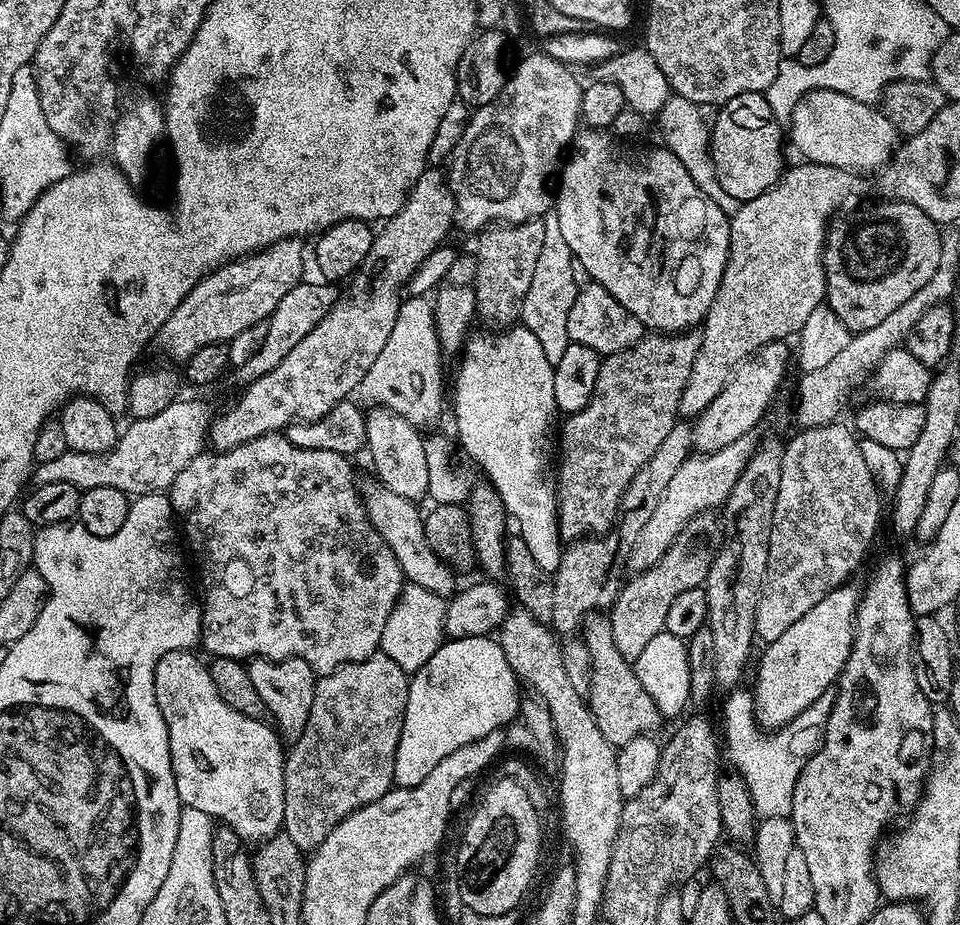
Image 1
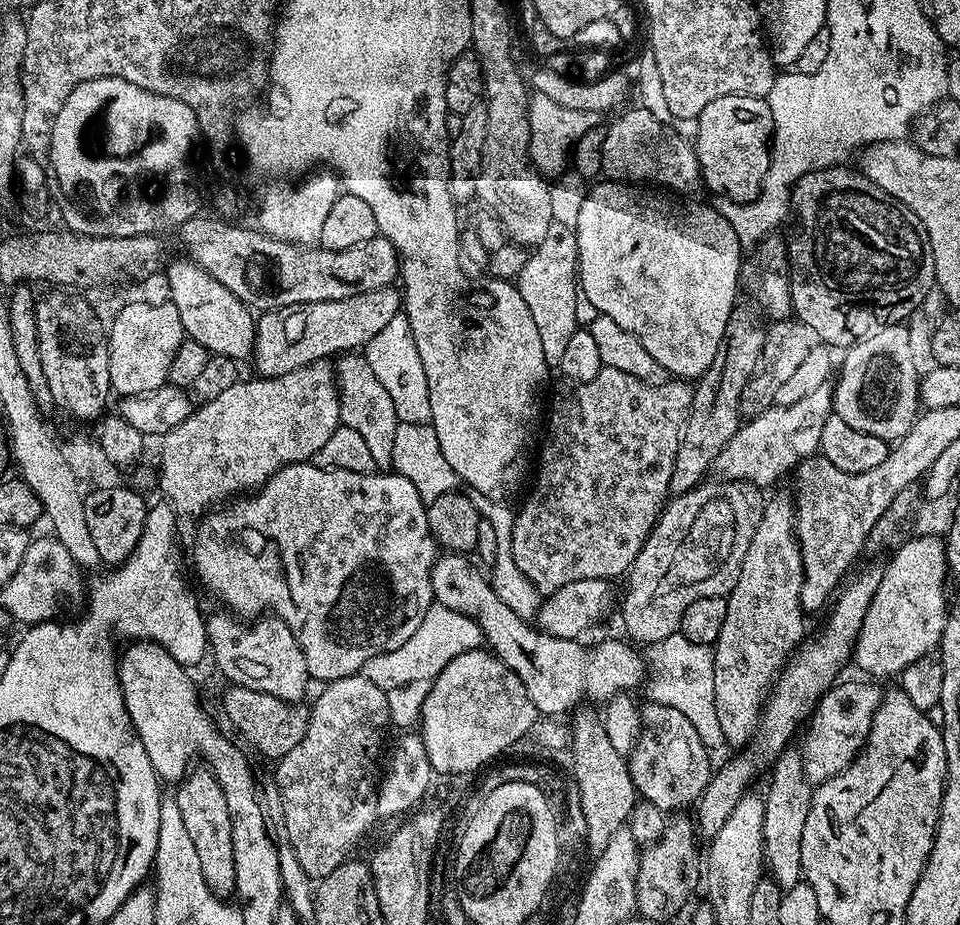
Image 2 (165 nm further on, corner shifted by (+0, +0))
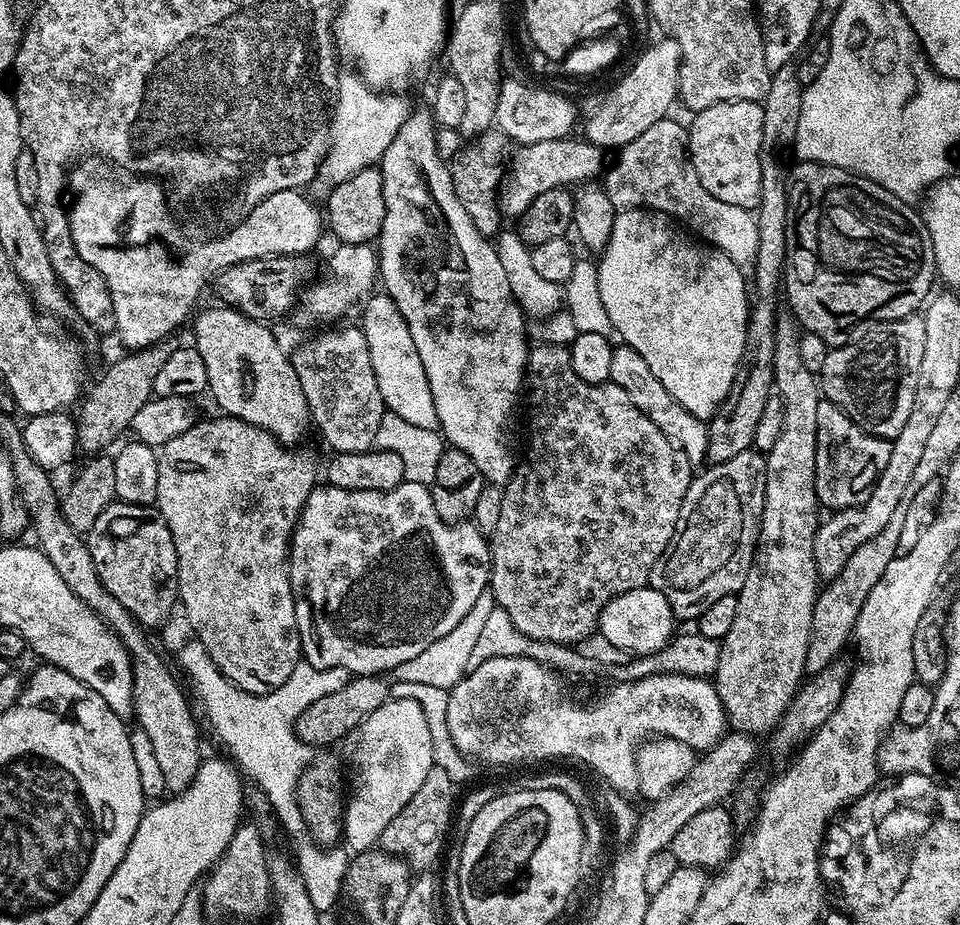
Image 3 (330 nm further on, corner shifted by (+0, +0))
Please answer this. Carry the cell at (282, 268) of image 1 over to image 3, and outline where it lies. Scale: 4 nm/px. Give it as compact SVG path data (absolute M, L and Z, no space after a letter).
M352 74L349 80L343 80L341 79L338 84L340 97L337 98L336 104L334 100L334 111L331 113L328 126L328 149L324 151L324 159L320 162L318 173L319 179L321 181L324 179L328 186L346 182L346 178L358 174L358 170L366 170L379 165L386 146L390 146L390 142L394 140L398 130L402 128L414 111L413 105L408 105L404 94L385 94L383 91L370 88L356 74Z

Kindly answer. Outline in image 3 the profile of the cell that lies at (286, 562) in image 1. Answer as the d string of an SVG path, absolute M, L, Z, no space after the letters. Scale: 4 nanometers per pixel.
M408 480L398 486L394 486L394 490L382 490L381 492L378 490L342 490L330 483L317 486L312 489L312 492L306 498L306 504L300 515L300 520L297 522L294 531L292 531L292 545L288 551L288 573L292 583L292 593L296 599L296 621L300 627L300 651L303 659L307 664L315 668L335 668L337 670L345 668L348 674L375 676L377 674L391 673L398 666L402 666L404 662L410 662L412 658L418 658L418 654L422 654L422 650L426 650L426 646L430 646L430 642L438 642L442 638L442 634L450 634L450 630L454 630L454 626L458 626L458 622L462 622L462 618L466 618L466 614L470 614L470 606L474 606L474 602L478 602L480 595L489 587L491 571L492 553L486 536L472 522L444 524L442 518L438 518L438 510L434 510L434 498L432 497L432 489L429 486L419 485L418 482L410 482Z

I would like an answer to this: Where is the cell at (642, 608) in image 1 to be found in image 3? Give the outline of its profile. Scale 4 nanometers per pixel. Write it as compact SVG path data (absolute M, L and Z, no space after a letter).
M749 450L730 458L730 462L705 467L701 476L700 473L693 475L692 484L686 490L686 498L682 502L682 510L678 510L674 534L648 575L648 584L654 590L666 594L666 602L670 602L670 610L677 621L699 621L703 612L714 606L718 598L736 596L742 590L742 582L746 582L746 574L750 574L756 553L756 536L760 532L764 509L767 465L765 453Z

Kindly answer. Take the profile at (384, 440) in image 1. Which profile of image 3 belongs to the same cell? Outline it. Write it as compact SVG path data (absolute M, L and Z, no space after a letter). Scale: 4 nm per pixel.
M340 328L337 332L324 332L317 340L304 344L290 356L298 382L302 382L302 394L306 394L308 415L311 423L320 431L320 436L337 452L367 452L375 445L375 435L386 411L378 381L374 379L374 366L370 363L370 346L363 328Z

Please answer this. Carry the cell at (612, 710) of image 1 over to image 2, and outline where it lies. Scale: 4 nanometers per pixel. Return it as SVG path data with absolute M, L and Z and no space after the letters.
M651 702L645 705L640 708L640 736L626 756L628 773L637 793L647 803L665 814L672 814L684 810L687 804L695 805L704 795L714 763L708 757L711 756L710 749L703 744L694 723L685 714L668 705Z

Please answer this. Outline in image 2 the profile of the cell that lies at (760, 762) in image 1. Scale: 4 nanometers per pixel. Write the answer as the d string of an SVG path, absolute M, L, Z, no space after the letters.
M867 679L843 680L833 684L821 696L820 703L807 721L808 733L804 736L804 745L799 745L798 748L804 776L813 786L834 778L842 770L846 770L846 766L850 766L850 762L868 741L872 719L880 705L882 688L876 685L879 683Z

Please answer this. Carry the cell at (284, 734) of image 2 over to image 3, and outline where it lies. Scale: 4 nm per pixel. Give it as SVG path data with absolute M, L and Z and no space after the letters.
M353 675L349 682L341 683L340 689L334 694L326 694L326 698L318 698L318 702L310 702L306 710L296 719L296 736L303 744L313 750L324 748L327 744L339 745L363 720L378 706L382 706L389 699L389 681L383 675L361 676Z

